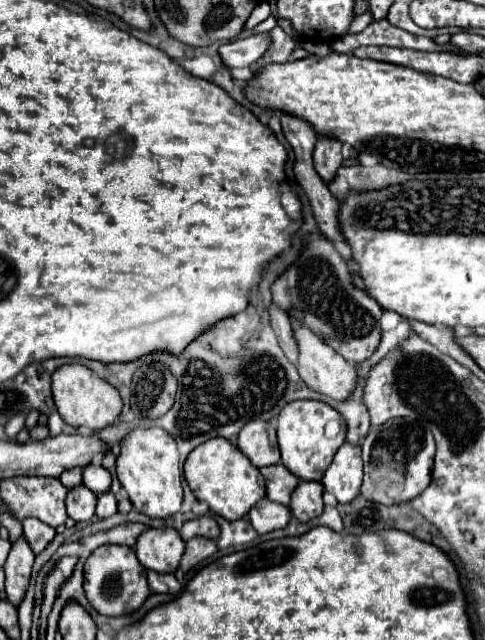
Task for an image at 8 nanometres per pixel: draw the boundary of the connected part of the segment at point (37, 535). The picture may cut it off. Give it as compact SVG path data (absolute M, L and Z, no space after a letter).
M25 519L23 521L23 537L27 539L31 551L35 555L39 555L53 541L55 529L45 525L45 523L41 523L39 519Z

